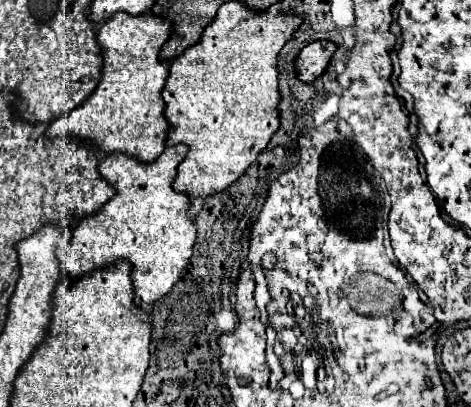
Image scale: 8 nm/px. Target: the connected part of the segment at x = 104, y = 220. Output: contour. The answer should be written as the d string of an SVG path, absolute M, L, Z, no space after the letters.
M174 145L166 147L152 163L142 163L140 159L118 151L108 153L100 161L98 171L114 185L116 195L94 215L82 217L74 227L72 243L58 249L64 277L76 281L84 273L106 267L110 263L108 259L128 259L134 267L134 303L138 307L150 307L150 303L162 299L172 289L186 269L196 241L196 223L188 217L188 195L172 189L176 167L186 153L186 145Z

